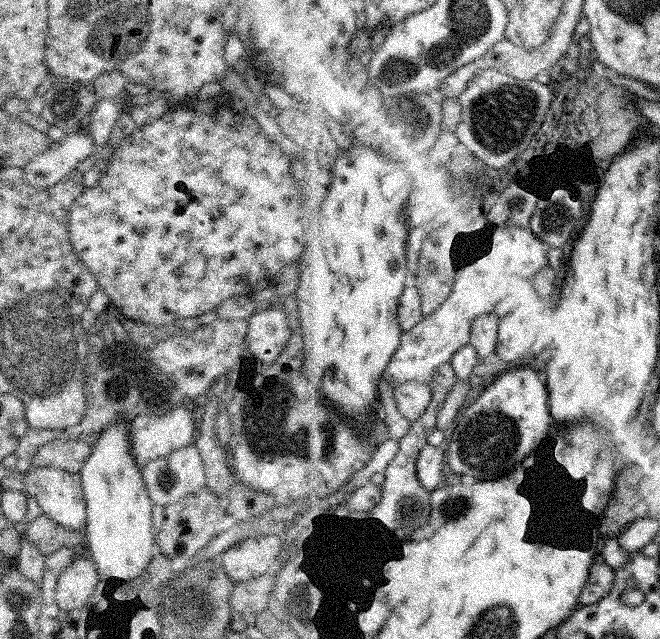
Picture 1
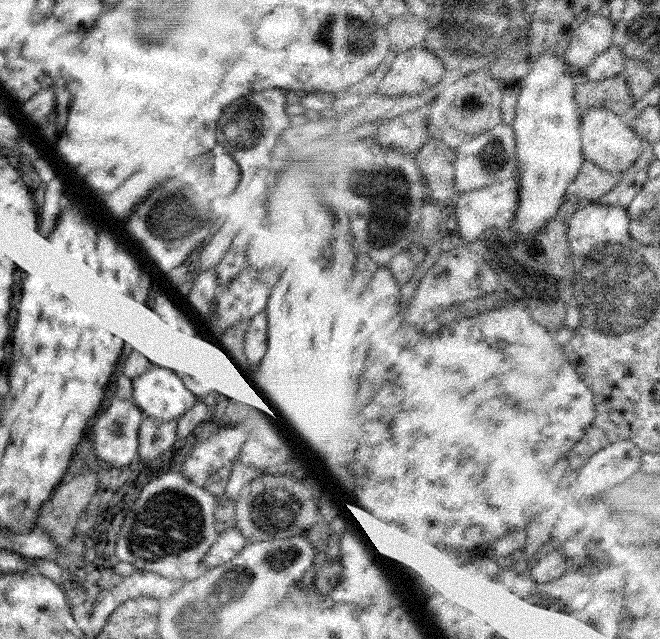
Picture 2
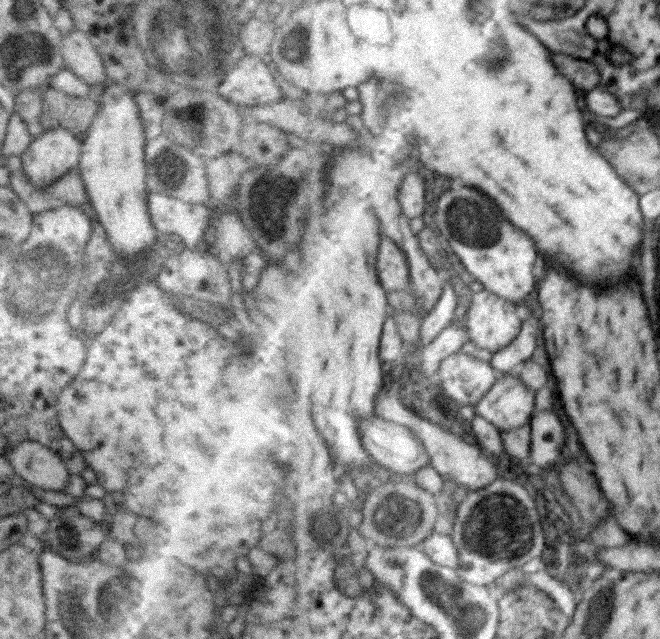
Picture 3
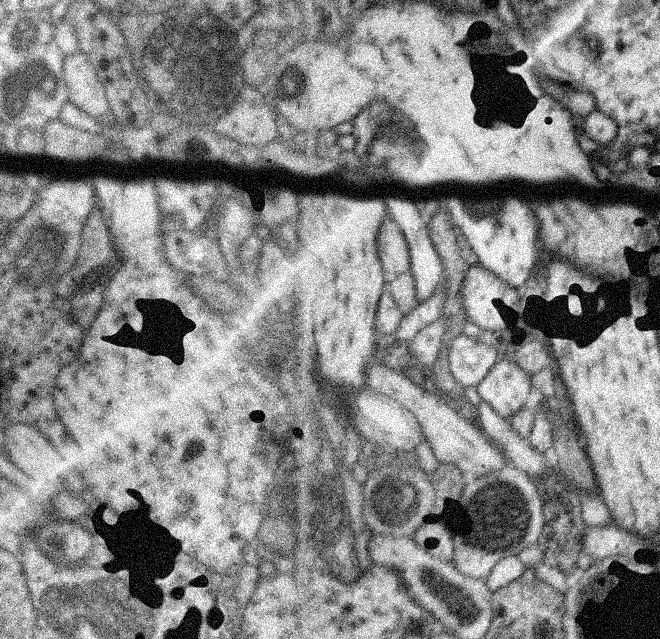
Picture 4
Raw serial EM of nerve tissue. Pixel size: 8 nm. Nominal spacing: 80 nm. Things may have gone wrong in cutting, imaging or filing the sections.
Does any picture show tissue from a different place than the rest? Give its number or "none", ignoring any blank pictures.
none

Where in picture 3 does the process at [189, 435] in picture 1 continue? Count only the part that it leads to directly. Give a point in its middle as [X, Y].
[167, 216]

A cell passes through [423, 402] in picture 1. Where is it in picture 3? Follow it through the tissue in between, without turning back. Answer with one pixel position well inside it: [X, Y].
[392, 271]

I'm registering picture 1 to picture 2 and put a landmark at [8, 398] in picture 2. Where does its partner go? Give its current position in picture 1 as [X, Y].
[659, 243]

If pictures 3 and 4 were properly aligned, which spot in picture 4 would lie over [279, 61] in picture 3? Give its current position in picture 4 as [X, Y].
[276, 95]

